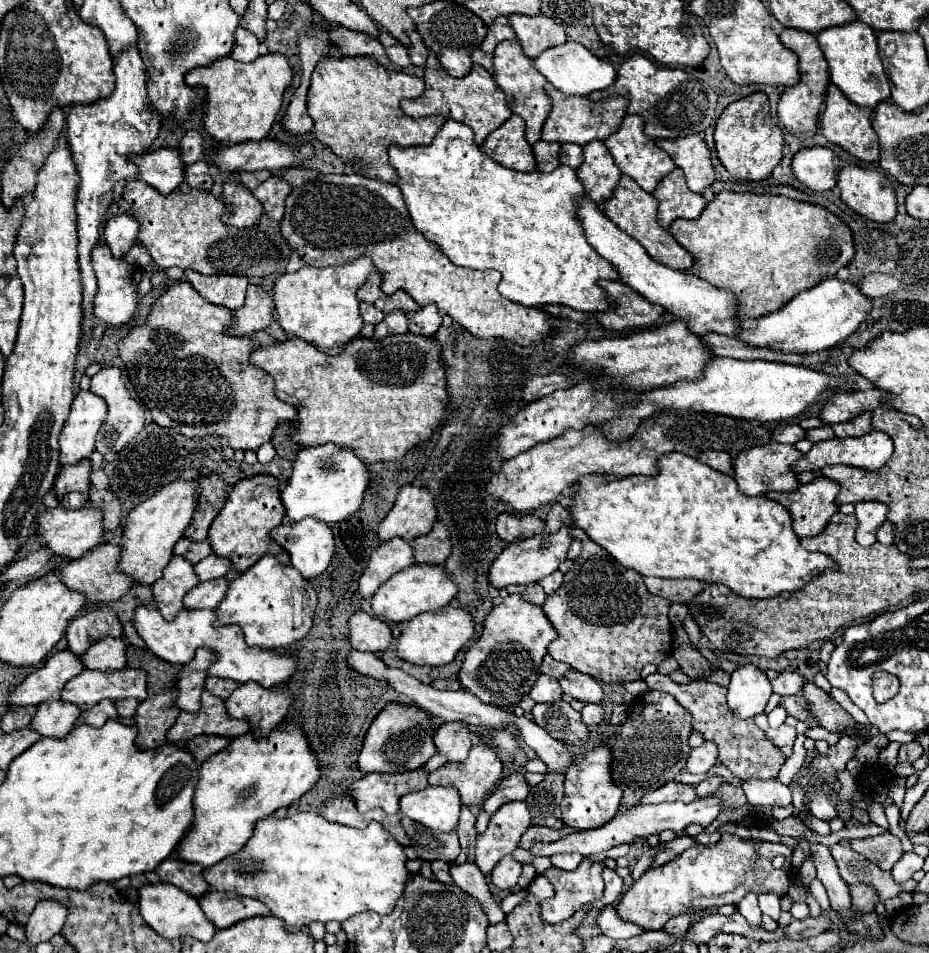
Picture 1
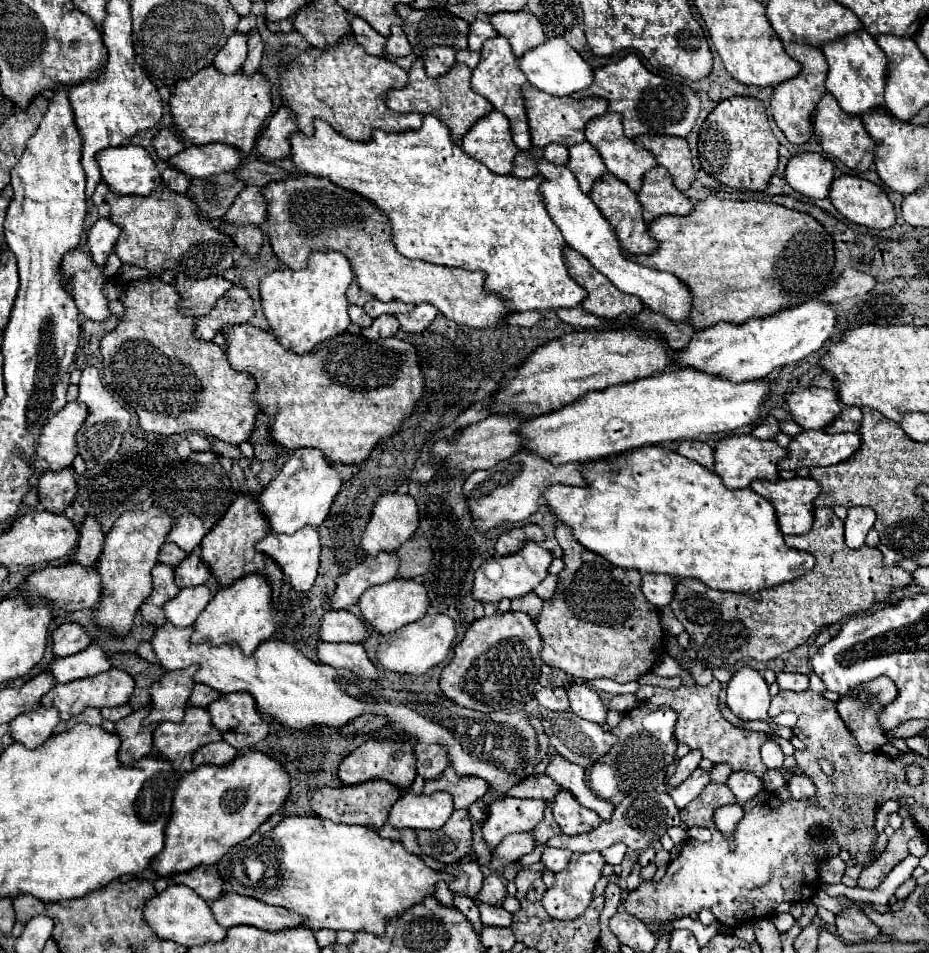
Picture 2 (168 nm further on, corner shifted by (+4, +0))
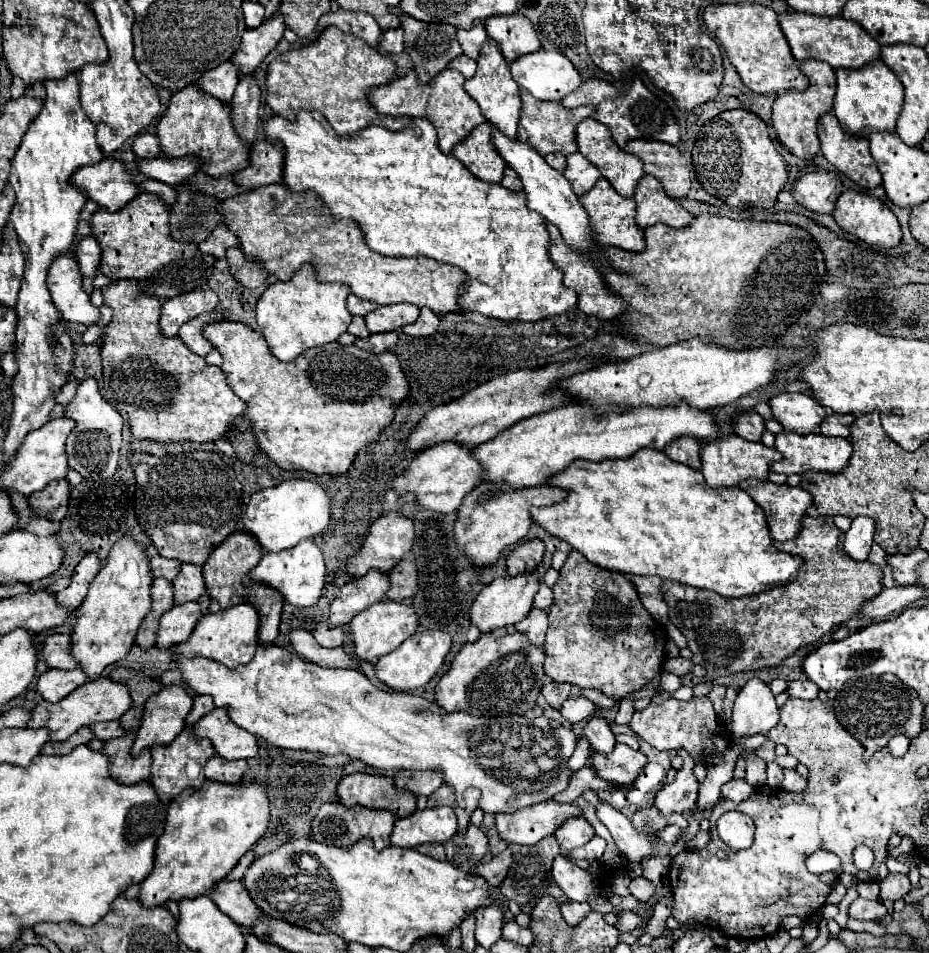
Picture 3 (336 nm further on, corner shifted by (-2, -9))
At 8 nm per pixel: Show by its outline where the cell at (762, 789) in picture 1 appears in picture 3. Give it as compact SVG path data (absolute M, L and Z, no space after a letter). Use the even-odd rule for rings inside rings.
M730 780L722 786L722 796L730 798L732 802L744 802L754 792L754 786L750 786L746 780Z

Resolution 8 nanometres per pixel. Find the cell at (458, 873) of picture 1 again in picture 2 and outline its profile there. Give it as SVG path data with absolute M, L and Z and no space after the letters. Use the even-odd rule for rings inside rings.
M478 903L478 909L480 909L484 925L510 927L510 923L512 923L512 913L500 909L498 905L482 905L482 903Z

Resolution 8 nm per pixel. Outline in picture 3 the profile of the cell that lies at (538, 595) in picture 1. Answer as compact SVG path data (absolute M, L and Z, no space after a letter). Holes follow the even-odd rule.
M532 608L530 614L522 622L518 622L514 628L518 632L528 634L528 638L532 640L532 644L542 646L544 644L544 634L546 634L546 628L548 628L548 616L540 608Z

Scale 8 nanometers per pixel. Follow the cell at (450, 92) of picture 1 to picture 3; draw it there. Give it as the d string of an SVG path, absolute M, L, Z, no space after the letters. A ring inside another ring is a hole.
M410 70L404 78L398 78L390 84L378 86L370 90L370 102L376 106L380 114L386 116L420 116L428 118L438 130L438 144L444 154L450 154L456 144L460 144L478 124L486 122L478 104L464 90L466 78L458 70L440 72L430 84L420 84L414 70Z

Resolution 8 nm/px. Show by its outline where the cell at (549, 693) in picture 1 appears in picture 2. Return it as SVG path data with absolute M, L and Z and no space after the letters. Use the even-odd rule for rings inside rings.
M546 687L542 691L536 693L536 699L542 707L546 709L552 709L552 711L566 711L570 707L570 701L568 701L568 693L566 689L552 689L552 687Z

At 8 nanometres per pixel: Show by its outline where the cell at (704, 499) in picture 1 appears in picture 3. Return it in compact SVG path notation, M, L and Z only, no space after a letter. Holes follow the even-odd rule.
M642 448L638 450L634 456L624 458L624 460L604 460L604 462L586 462L586 460L576 460L572 466L568 466L562 474L558 474L554 478L556 486L566 488L568 490L568 498L552 504L548 508L532 508L530 514L534 518L534 522L538 522L542 528L546 528L552 536L568 542L574 550L578 550L580 554L584 554L590 562L606 568L606 570L614 570L614 572L624 572L624 574L638 574L638 576L660 576L664 580L676 580L688 586L696 586L696 588L704 588L704 590L714 590L724 598L742 598L742 596L752 596L752 594L760 594L766 592L774 586L782 586L788 584L792 580L798 578L798 570L804 564L800 556L792 556L792 554L784 554L778 548L774 548L774 538L770 534L764 510L740 488L710 488L702 476L702 472L692 470L690 466L678 464L674 460L670 460L664 452L654 450L654 448Z

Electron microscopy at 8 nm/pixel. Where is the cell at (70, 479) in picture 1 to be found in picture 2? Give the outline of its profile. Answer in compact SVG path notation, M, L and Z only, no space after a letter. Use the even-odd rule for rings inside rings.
M66 467L62 471L46 471L40 475L36 487L42 507L50 513L62 513L76 493L74 469Z

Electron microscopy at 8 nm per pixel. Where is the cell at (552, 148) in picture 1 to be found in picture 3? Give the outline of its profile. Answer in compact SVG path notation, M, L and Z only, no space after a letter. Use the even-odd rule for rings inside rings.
M506 168L504 170L504 178L502 178L502 184L508 188L508 190L522 190L522 182L520 182L520 176L512 170L512 168Z

